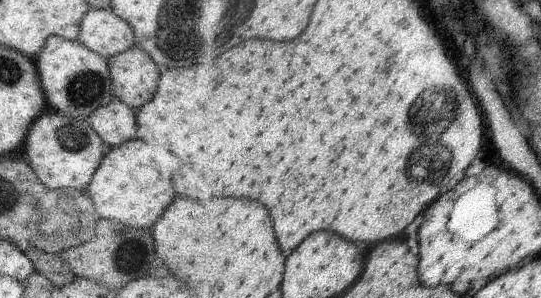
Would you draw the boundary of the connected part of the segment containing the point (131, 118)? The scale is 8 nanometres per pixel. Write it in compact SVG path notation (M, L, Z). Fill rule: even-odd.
M113 98L110 103L98 108L86 119L93 130L111 147L131 140L137 132L137 110L123 101Z

